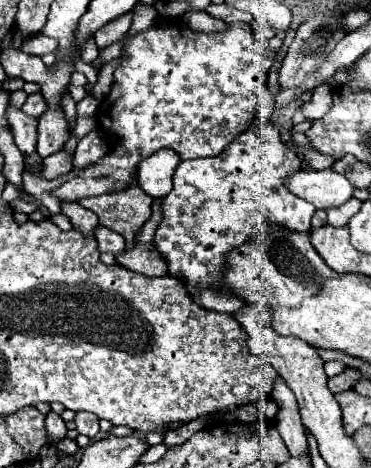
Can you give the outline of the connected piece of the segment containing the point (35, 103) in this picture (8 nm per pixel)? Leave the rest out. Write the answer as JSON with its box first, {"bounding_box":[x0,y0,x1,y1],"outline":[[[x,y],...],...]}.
{"bounding_box":[21,93,49,117],"outline":[[[31,93],[21,109],[31,117],[41,117],[47,111],[47,107],[49,107],[49,103],[45,101],[45,97],[41,93]]]}

